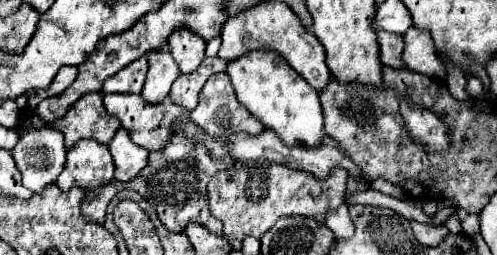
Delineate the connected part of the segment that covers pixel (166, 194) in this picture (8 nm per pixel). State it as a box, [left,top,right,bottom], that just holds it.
[117,136,233,236]

